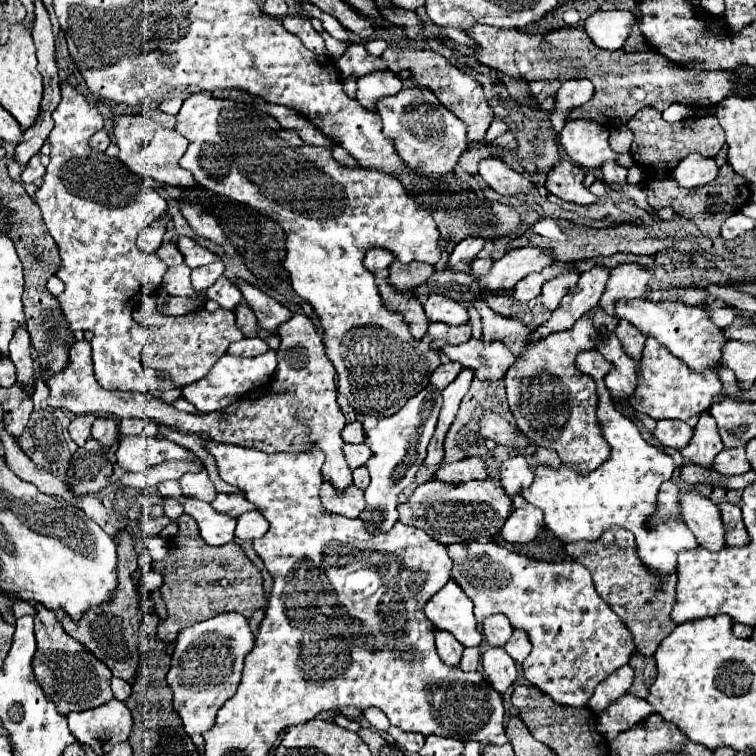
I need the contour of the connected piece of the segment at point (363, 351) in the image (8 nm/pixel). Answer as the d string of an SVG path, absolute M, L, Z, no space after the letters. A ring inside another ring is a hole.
M200 91L184 101L176 121L176 129L190 141L180 165L188 169L204 189L254 207L262 215L280 223L286 231L288 255L284 267L290 271L294 291L306 299L320 317L326 357L336 367L338 393L342 393L348 399L348 405L362 415L390 417L400 411L410 397L420 393L430 383L430 375L442 363L440 353L434 349L430 353L428 343L410 335L402 315L384 307L382 297L376 291L374 275L362 267L362 261L368 249L384 247L404 263L426 261L436 265L442 253L438 247L438 227L432 215L406 195L398 179L372 169L342 167L332 159L328 149L306 145L296 131L280 129L270 115L264 111L258 113L254 105L216 101L208 93Z

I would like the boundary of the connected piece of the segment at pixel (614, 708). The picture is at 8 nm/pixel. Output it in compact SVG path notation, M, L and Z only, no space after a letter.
M634 695L618 697L614 703L610 703L602 713L598 713L598 733L602 733L606 739L614 739L614 735L634 727L642 719L650 717L654 713L654 707L638 699Z

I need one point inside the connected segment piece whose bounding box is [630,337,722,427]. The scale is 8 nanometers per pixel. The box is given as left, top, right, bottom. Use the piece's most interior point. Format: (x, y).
(667, 389)

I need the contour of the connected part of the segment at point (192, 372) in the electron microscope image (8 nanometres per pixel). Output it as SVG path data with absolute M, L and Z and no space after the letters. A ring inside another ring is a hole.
M140 305L140 309L136 309L136 315L144 317L144 325L150 331L150 341L142 351L144 365L168 373L176 387L184 387L202 379L210 371L210 367L226 353L230 343L244 339L244 333L236 327L234 313L222 307L214 313L200 307L198 311L180 317L164 317L158 311L152 311L150 307L142 309Z

